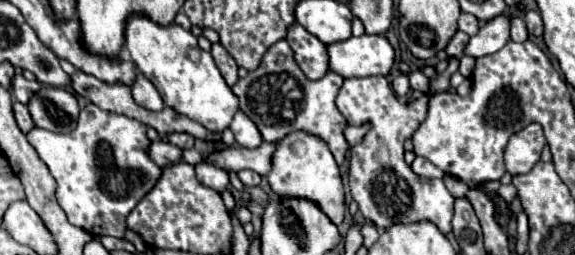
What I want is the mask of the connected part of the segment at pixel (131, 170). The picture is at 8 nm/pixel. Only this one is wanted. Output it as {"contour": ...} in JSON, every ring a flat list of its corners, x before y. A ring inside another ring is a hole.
{"contour":[[87,104,81,110,79,124,71,134,33,128,27,140,57,180,57,200,69,222,97,238,123,238,127,214,161,178,161,168,147,156,147,148,151,146,147,126,123,114,105,112,95,104]]}

